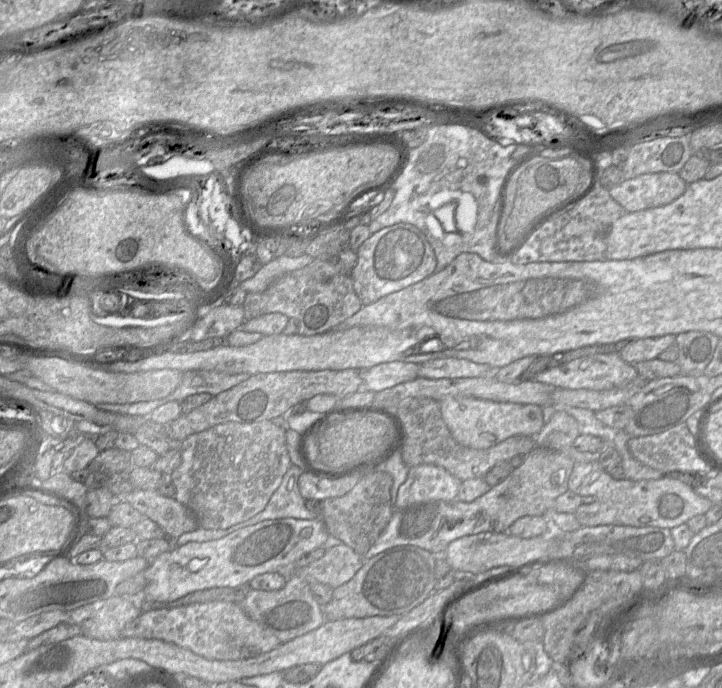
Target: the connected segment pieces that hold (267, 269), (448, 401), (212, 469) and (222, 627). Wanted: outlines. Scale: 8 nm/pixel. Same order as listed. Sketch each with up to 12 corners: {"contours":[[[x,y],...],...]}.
{"contours":[[[282,255],[263,265],[239,286],[247,293],[263,292],[279,277],[313,260]],[[446,396],[453,438],[487,449],[545,424],[535,404]],[[227,422],[181,442],[174,499],[204,529],[266,507],[286,427]],[[227,601],[146,607],[123,638],[238,660],[282,642]]]}

